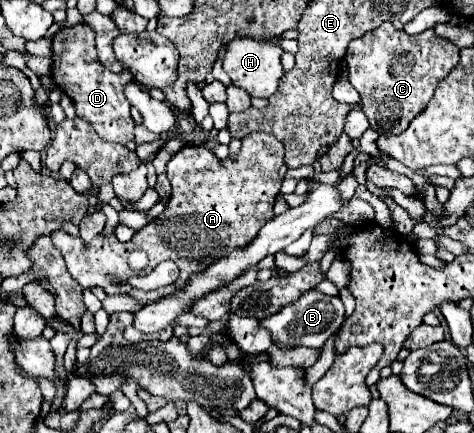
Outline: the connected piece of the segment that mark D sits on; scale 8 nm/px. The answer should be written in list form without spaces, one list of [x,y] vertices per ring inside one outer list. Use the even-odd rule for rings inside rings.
[[[86,24],[62,28],[54,36],[52,44],[54,84],[76,102],[76,116],[90,122],[104,142],[128,144],[130,140],[134,140],[134,120],[130,116],[130,102],[124,96],[124,88],[128,80],[132,80],[132,74],[128,70],[122,70],[122,74],[106,70],[96,56],[96,46],[92,40],[94,30],[88,28]]]

